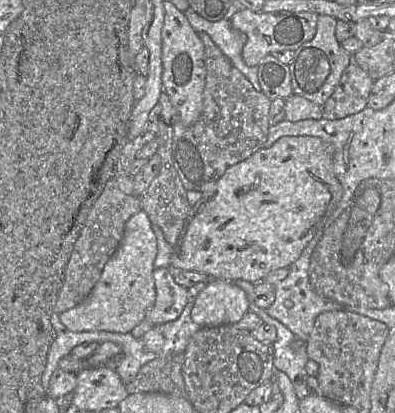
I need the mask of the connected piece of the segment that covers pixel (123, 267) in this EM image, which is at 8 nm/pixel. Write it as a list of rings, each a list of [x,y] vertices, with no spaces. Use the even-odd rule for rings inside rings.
[[[140,210],[126,222],[122,241],[105,264],[89,296],[77,306],[59,314],[63,325],[72,332],[131,332],[144,320],[155,302],[153,271],[156,255],[157,238],[152,223],[147,213]]]

